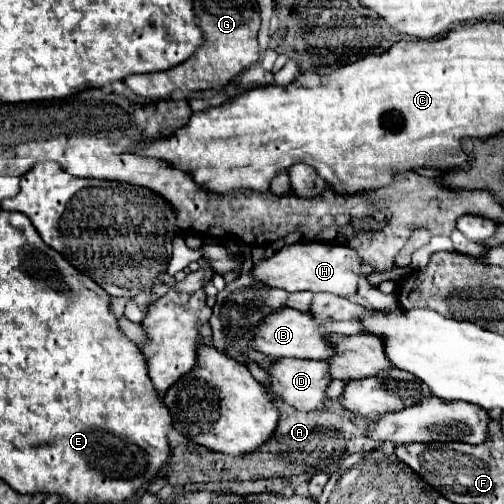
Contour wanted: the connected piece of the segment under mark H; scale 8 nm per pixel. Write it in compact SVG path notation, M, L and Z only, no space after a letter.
M295 242L279 248L271 256L259 260L253 268L253 278L265 286L281 288L285 292L329 292L343 298L349 298L357 292L357 276L363 274L363 262L357 252L337 244L323 242Z

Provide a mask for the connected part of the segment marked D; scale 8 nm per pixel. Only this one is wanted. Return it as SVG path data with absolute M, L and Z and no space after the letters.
M271 360L267 368L269 386L267 392L271 392L277 400L283 400L285 404L297 408L297 410L321 410L325 406L325 388L331 382L329 378L329 366L325 360Z

